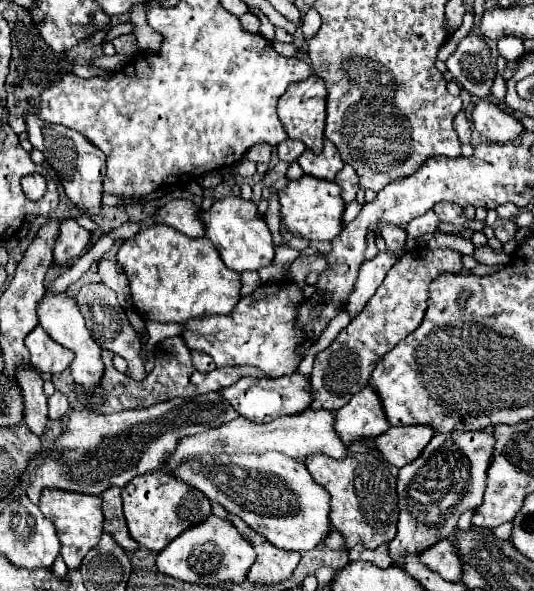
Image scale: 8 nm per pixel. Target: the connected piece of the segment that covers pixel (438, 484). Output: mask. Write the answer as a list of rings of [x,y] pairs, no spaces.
[[[489,428],[453,430],[449,434],[437,432],[423,454],[399,470],[397,496],[401,514],[397,534],[389,542],[389,554],[395,566],[403,564],[403,554],[419,554],[437,540],[453,536],[461,514],[481,506],[493,452],[495,436]]]

